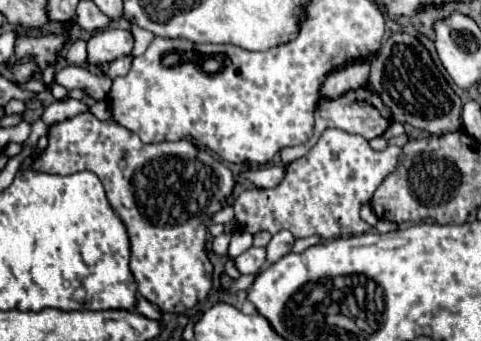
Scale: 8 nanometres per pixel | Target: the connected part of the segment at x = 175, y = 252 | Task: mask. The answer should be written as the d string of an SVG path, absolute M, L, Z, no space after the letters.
M82 113L60 121L48 131L48 147L32 163L34 171L72 175L78 171L92 171L100 177L112 209L120 215L130 235L130 269L138 285L138 293L154 303L164 313L184 313L196 307L212 291L212 263L206 253L208 221L218 213L234 189L232 171L192 141L146 145L116 121L98 121L92 113Z

